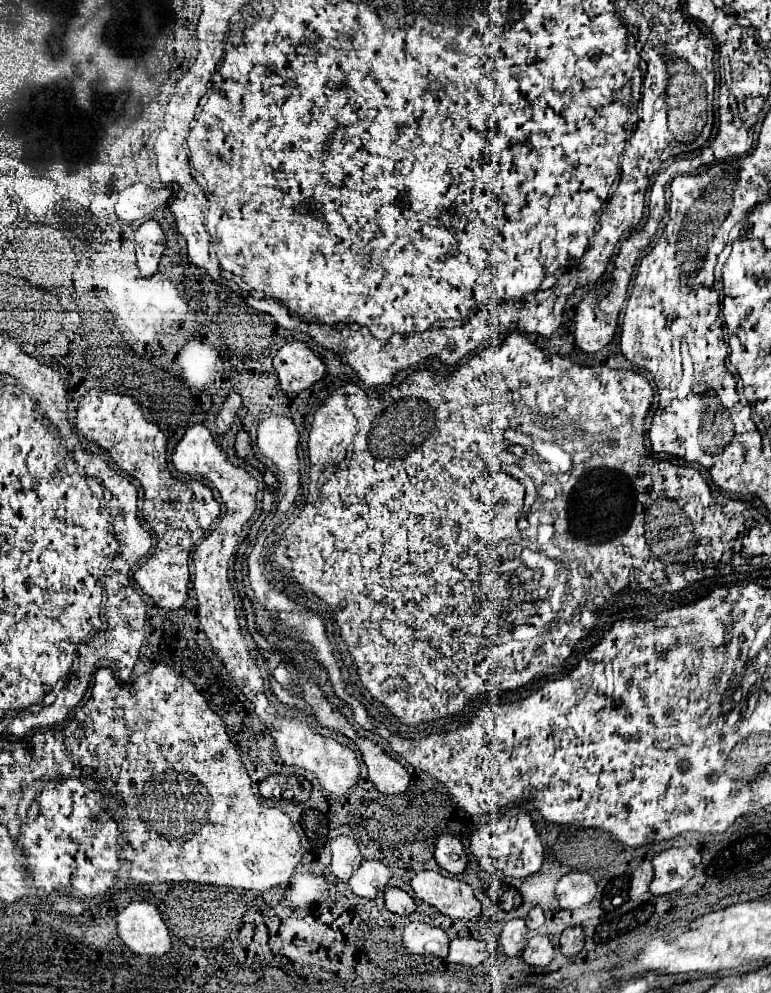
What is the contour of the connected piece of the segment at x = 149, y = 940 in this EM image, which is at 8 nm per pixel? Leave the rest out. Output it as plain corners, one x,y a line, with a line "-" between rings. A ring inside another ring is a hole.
130,903
118,915
118,935
126,947
138,955
164,955
172,949
172,939
158,909
148,903

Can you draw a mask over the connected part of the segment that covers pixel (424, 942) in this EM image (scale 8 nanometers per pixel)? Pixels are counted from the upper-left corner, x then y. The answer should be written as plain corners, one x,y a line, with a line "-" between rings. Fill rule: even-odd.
406,923
402,925
402,943
410,953
430,953
430,957
446,957
450,937
426,923

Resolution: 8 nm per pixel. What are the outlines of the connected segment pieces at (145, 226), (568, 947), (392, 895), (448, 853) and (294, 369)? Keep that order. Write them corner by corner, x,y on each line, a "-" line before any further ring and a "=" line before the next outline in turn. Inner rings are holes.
156,219
144,221
136,233
134,233
134,243
136,243
136,259
140,267
140,275
152,275
158,267
160,255
166,249
166,235
=
568,927
562,937
560,937
560,953
566,957
572,957
576,953
580,953
584,945
584,931
580,927
=
388,887
384,891
384,905
386,905
388,911
398,913
398,915
410,915
414,911
414,907
416,907
414,899
406,891
402,891
398,887
=
442,835
436,839
434,857
436,857
436,863
452,875
462,873
466,863
468,863
462,843
452,835
=
286,343
274,357
274,369
280,379
280,387
286,393
298,393
324,377
324,361
304,343

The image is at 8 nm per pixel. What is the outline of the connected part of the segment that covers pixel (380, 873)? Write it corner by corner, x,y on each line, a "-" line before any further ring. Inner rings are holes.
362,861
362,867
354,869
348,885
350,889
366,899
374,899
380,889
388,885
392,873
378,861

